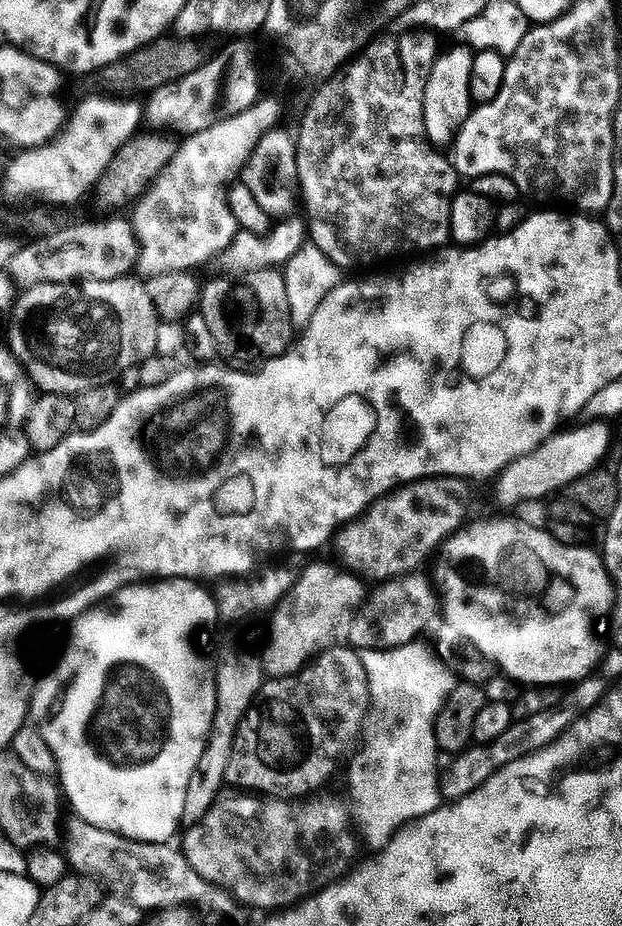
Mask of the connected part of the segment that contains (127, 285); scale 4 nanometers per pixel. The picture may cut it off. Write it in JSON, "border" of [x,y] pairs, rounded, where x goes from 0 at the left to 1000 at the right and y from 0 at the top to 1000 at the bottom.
{"border":[[[204,297],[191,298],[188,302],[150,302],[145,307],[148,324],[129,311],[133,310],[121,306],[61,306],[37,312],[16,334],[19,351],[13,354],[11,375],[42,406],[45,402],[47,408],[64,418],[66,424],[90,424],[121,430],[138,421],[186,413],[198,402],[209,401],[243,380],[252,379],[251,333],[236,310],[223,301]]]}

